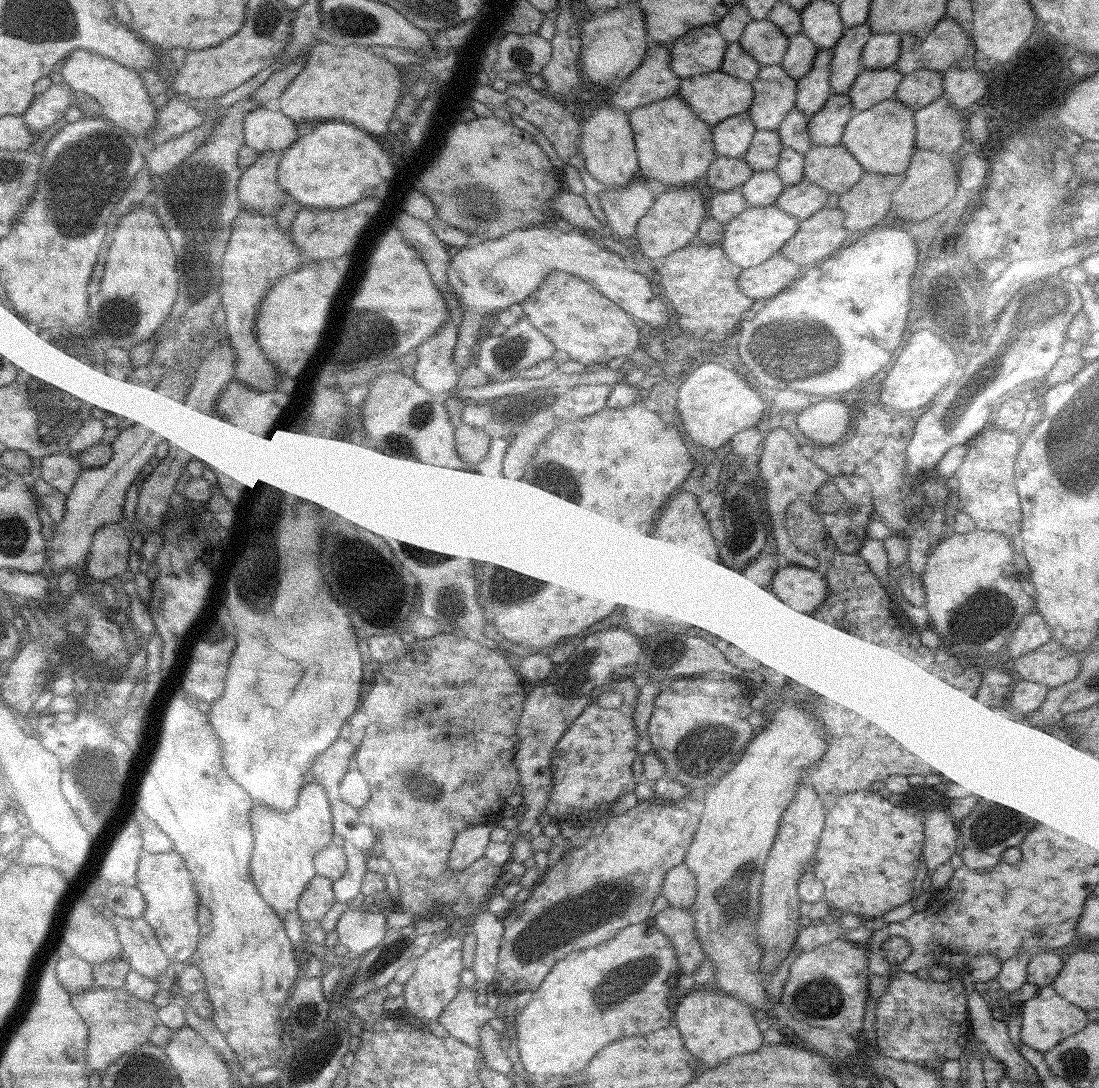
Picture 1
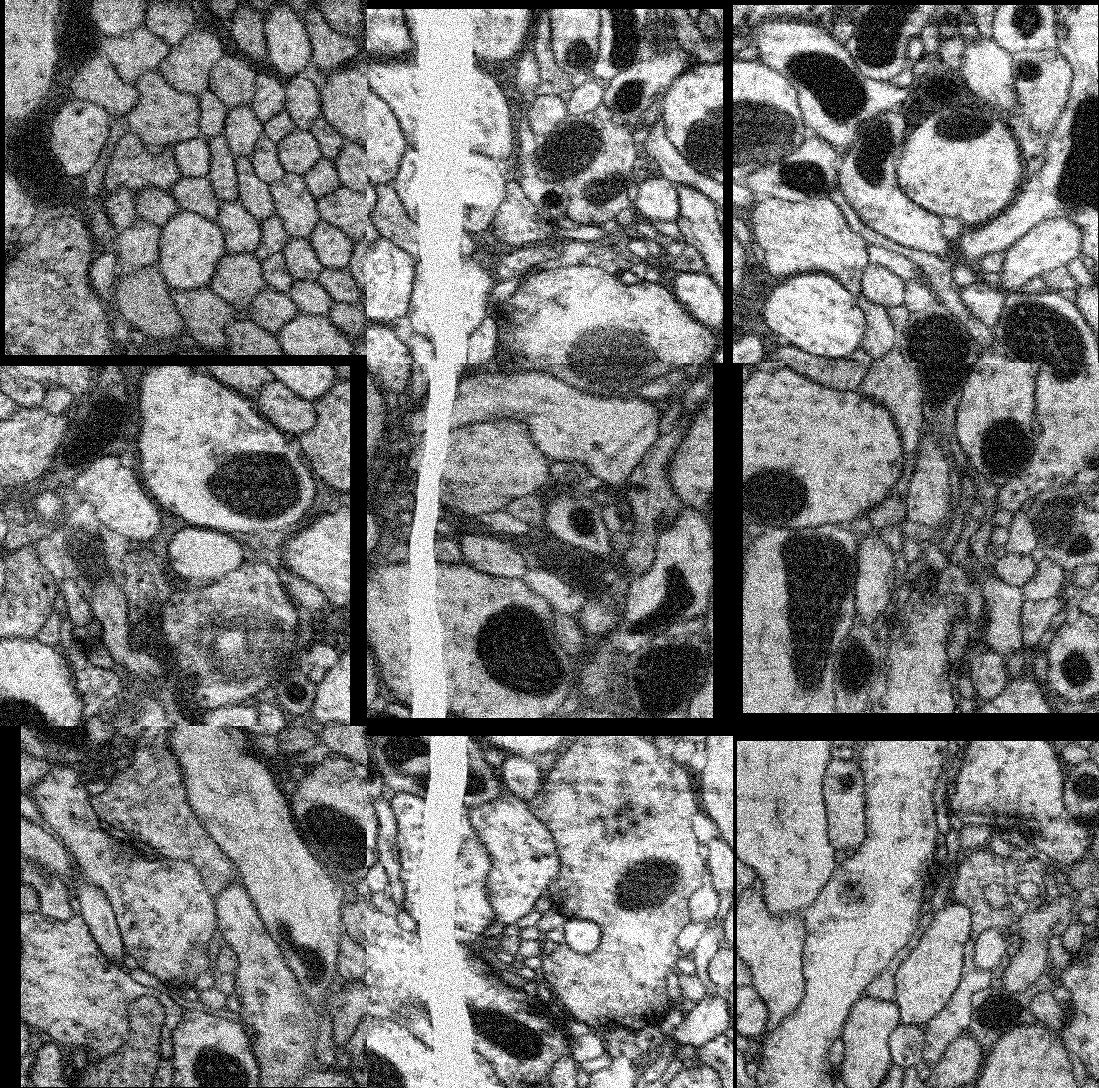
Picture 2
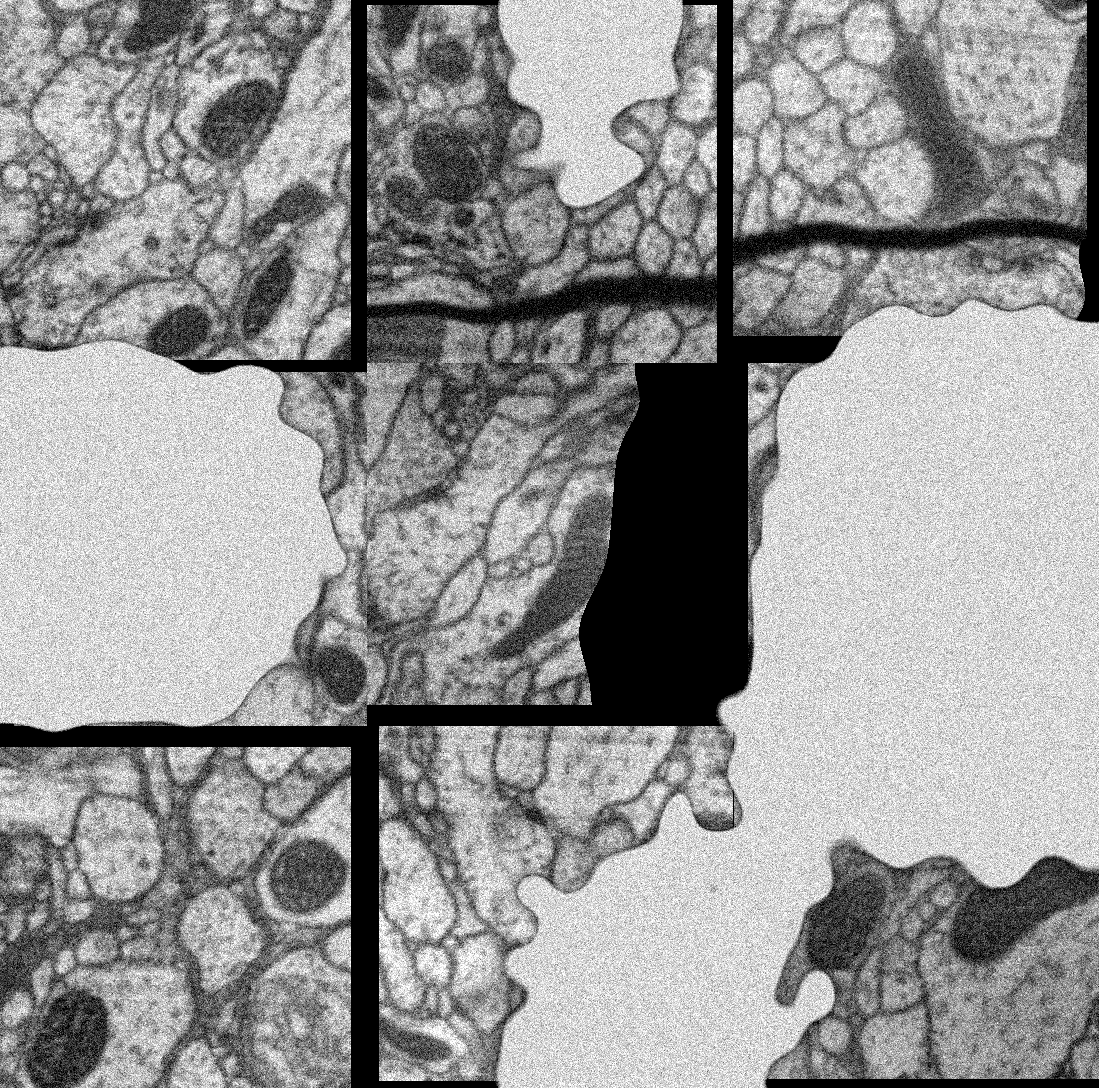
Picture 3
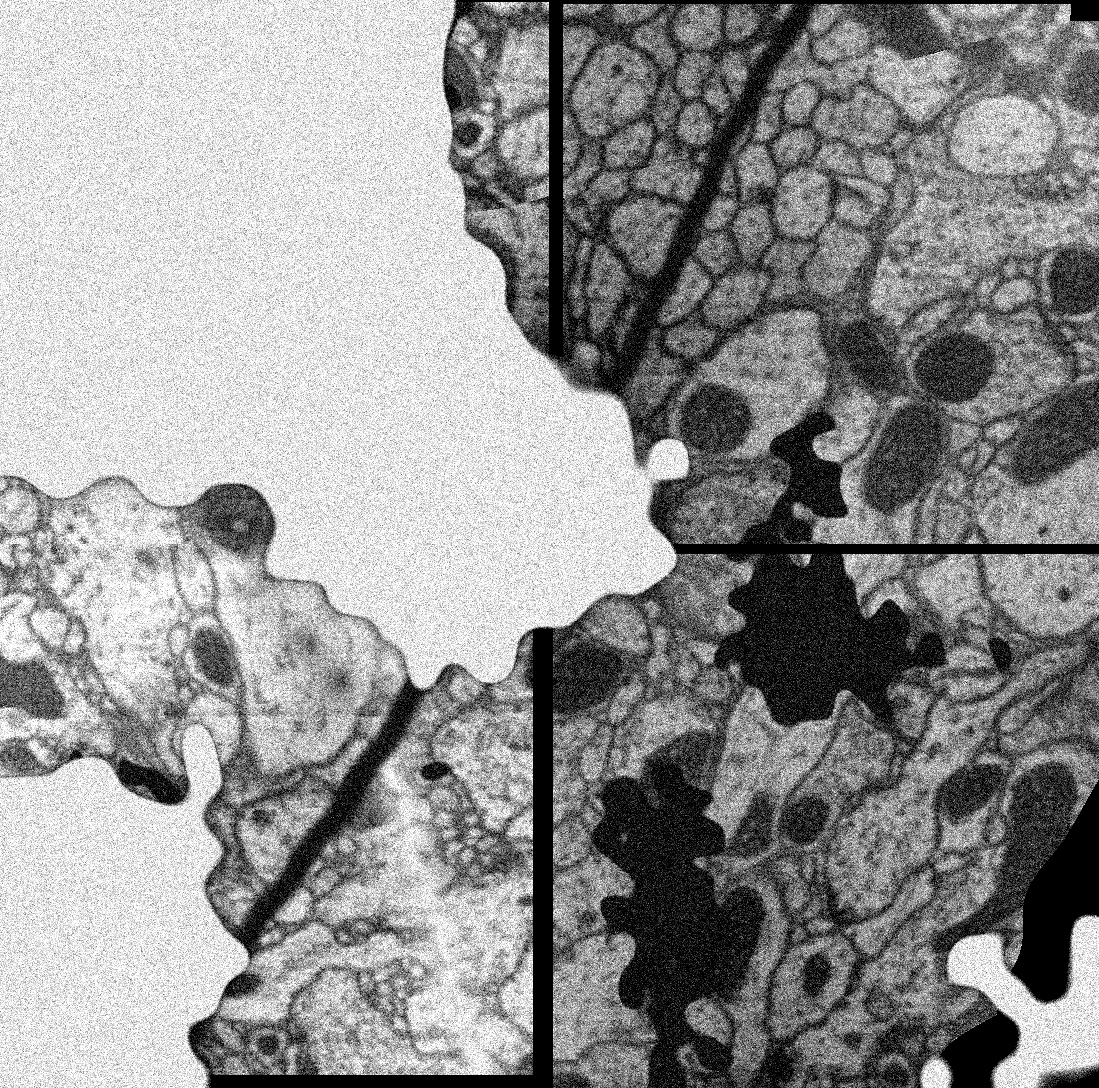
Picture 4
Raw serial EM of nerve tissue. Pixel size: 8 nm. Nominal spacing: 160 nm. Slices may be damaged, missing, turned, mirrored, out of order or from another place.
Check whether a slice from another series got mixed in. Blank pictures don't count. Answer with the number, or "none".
none

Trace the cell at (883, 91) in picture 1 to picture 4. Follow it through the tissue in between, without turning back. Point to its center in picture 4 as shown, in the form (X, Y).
(798, 145)

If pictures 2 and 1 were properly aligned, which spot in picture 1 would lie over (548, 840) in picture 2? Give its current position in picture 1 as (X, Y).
(509, 743)

